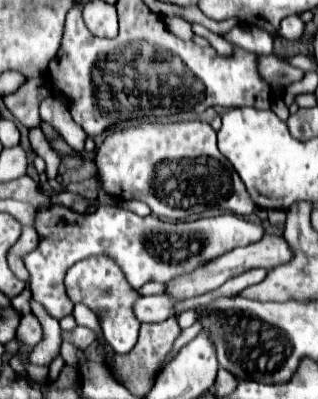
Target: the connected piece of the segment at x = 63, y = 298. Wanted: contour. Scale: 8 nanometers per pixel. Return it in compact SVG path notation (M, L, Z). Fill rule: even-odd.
M50 205L48 209L42 209L36 215L36 231L40 235L40 243L38 247L24 255L22 261L30 273L30 289L32 289L32 297L36 301L40 301L50 315L54 315L56 319L72 313L74 304L66 294L64 286L64 277L66 272L74 263L78 263L84 257L90 255L110 255L116 259L116 263L120 265L120 269L124 271L128 283L134 289L140 289L144 283L148 281L160 281L160 283L168 283L170 279L182 275L182 273L190 273L194 271L198 265L204 265L210 259L216 259L236 247L244 247L250 243L256 243L262 239L264 235L264 227L262 225L254 225L250 221L238 219L234 213L224 213L218 217L208 217L208 219L198 219L198 221L190 221L190 223L164 223L158 217L140 217L124 207L98 207L98 211L94 215L80 215L72 209L60 207L60 205Z

